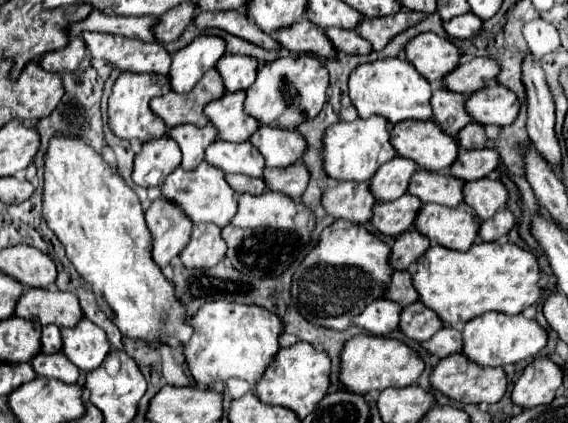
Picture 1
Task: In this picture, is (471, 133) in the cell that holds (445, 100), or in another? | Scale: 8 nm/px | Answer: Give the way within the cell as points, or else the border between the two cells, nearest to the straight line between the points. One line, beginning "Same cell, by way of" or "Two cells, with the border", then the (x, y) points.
Two cells, with the border (456, 137), (458, 135), (458, 132), (462, 130), (462, 128), (466, 126), (466, 124), (469, 124), (473, 121)

